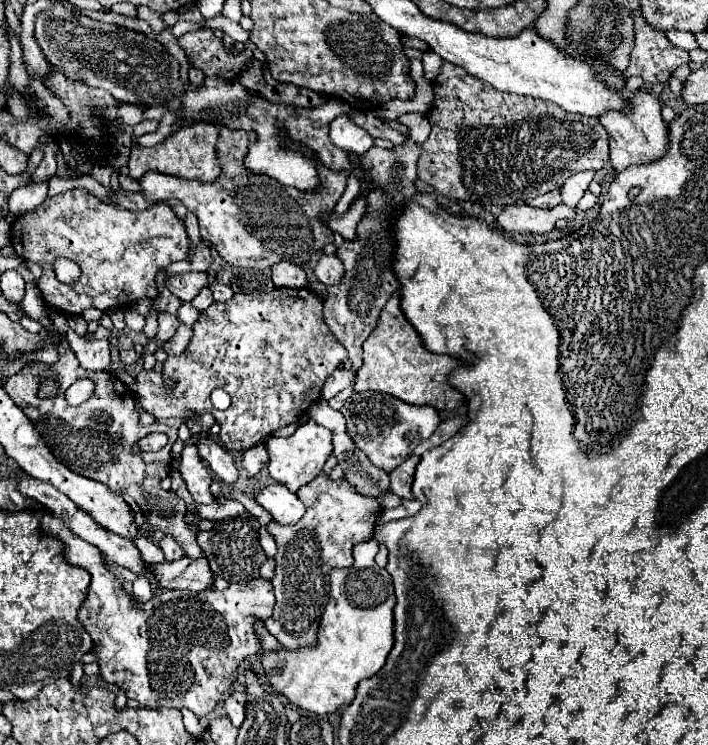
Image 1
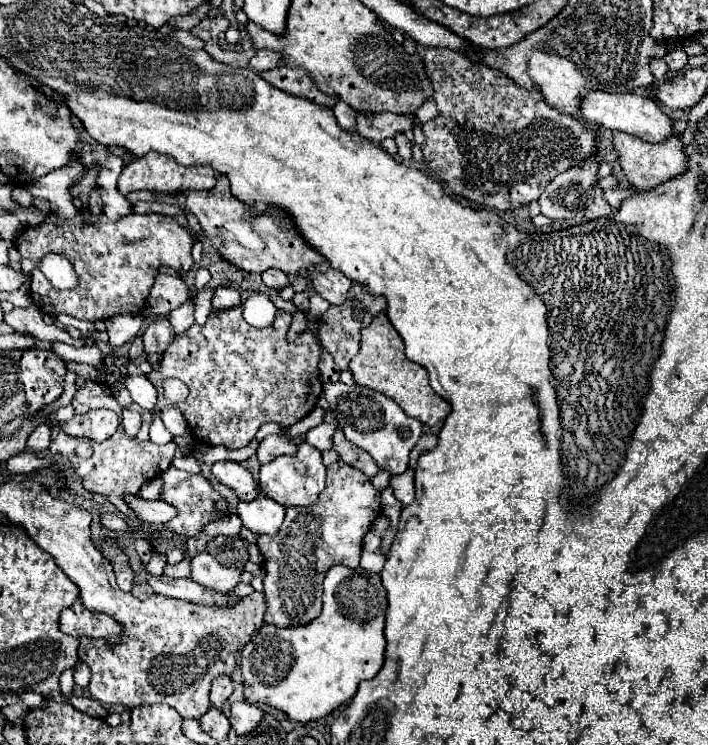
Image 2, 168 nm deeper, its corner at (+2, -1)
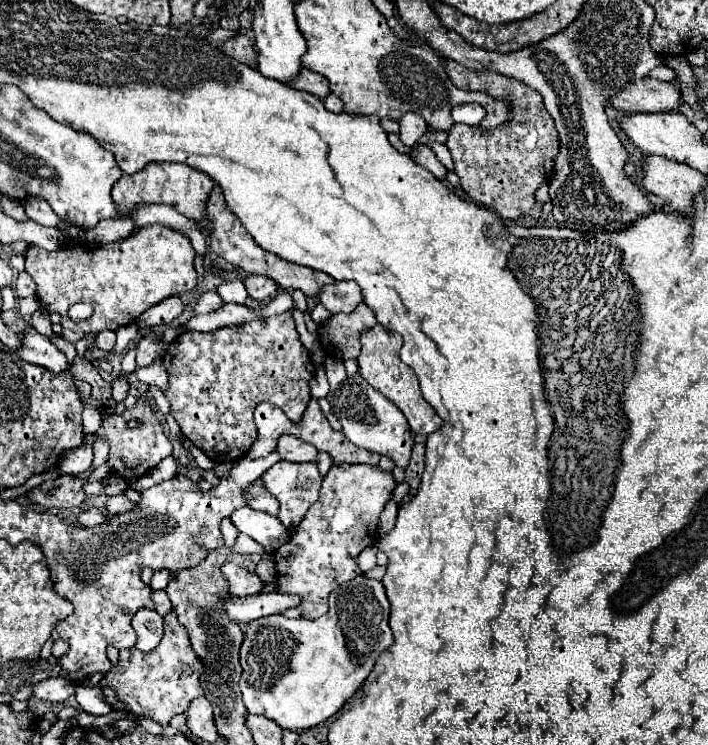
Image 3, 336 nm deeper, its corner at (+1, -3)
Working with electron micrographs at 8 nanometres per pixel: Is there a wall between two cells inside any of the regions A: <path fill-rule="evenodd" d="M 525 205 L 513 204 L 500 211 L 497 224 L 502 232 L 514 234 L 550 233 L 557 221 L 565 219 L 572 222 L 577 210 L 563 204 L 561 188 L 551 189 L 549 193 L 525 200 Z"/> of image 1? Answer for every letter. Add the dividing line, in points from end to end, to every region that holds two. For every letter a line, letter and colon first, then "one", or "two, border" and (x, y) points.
A: two, border (526, 204), (545, 209), (553, 209), (560, 203), (562, 204)

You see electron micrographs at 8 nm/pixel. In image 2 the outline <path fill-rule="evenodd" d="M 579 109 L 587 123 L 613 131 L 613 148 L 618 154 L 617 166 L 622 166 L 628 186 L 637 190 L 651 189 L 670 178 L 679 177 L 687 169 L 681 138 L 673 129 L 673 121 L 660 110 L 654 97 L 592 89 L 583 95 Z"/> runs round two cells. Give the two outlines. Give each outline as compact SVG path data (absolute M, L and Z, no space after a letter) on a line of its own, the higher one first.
M592 89L583 95L580 101L581 116L587 123L595 127L603 127L612 131L624 132L632 137L641 138L641 141L658 143L673 137L676 133L673 129L673 121L660 110L659 103L654 97L643 96L632 92L607 92L602 89Z
M613 131L613 136L613 148L618 154L617 166L622 166L628 186L637 190L651 189L670 178L679 177L687 169L687 159L682 150L681 138L677 134L658 143L641 141L641 138L619 131Z

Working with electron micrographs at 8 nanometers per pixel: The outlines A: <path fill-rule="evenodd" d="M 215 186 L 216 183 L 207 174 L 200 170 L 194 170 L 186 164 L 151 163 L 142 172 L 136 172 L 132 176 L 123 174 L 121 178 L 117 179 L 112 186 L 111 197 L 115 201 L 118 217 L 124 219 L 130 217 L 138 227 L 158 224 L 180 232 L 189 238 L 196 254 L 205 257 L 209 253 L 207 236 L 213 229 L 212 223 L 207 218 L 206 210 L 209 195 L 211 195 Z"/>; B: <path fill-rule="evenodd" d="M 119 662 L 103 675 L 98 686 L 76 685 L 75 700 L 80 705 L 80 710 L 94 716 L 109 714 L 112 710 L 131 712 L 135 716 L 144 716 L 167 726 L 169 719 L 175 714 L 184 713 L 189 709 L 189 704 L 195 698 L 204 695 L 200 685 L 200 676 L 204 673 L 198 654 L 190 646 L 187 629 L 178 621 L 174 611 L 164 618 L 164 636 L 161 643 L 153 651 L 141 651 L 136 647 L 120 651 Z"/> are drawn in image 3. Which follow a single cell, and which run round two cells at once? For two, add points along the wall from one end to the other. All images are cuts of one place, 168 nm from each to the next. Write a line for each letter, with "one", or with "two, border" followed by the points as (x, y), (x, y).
A: two, border (130, 216), (140, 204), (166, 204), (188, 217), (206, 236)
B: two, border (100, 685), (99, 687), (104, 695), (104, 699), (113, 709)

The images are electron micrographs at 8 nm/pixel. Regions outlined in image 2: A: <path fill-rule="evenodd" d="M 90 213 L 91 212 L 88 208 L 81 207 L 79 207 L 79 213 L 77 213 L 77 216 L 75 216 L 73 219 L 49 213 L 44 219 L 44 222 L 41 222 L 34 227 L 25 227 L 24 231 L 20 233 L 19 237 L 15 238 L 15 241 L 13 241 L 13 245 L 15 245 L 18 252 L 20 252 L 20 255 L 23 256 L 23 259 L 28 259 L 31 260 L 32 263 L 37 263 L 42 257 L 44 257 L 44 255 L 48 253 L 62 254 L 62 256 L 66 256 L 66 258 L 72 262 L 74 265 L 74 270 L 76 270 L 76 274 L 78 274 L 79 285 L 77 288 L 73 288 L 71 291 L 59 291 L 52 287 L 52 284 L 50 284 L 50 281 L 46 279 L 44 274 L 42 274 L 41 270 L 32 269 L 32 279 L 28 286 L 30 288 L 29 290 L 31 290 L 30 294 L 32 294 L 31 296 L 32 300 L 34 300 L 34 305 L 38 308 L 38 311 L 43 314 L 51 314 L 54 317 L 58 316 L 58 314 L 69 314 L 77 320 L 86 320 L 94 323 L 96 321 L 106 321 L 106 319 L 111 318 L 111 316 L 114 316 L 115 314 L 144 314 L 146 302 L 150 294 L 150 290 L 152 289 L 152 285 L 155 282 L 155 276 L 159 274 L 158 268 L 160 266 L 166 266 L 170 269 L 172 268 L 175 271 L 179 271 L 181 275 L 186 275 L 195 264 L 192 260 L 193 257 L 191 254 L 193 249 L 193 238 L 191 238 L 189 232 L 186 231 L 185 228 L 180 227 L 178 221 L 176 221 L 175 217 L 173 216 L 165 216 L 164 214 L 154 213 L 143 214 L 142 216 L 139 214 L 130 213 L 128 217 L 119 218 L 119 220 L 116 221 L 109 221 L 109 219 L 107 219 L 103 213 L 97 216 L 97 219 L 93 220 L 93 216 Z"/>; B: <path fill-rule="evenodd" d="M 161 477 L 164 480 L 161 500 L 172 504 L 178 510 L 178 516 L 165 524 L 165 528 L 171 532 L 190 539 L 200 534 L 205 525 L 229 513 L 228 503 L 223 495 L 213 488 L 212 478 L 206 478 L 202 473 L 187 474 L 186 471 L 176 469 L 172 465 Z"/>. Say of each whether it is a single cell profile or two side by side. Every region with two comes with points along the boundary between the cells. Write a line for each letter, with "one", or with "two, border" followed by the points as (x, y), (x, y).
A: one
B: one

